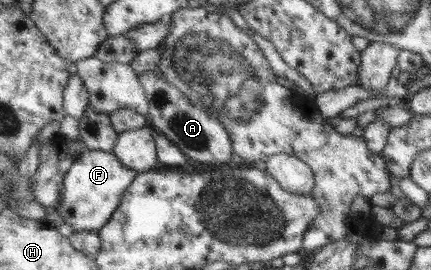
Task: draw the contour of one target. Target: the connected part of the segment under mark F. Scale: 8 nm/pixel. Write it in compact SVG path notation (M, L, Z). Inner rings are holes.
M85 150L67 174L65 196L56 210L75 231L100 233L121 208L125 193L138 175L139 172L126 166L115 152Z

